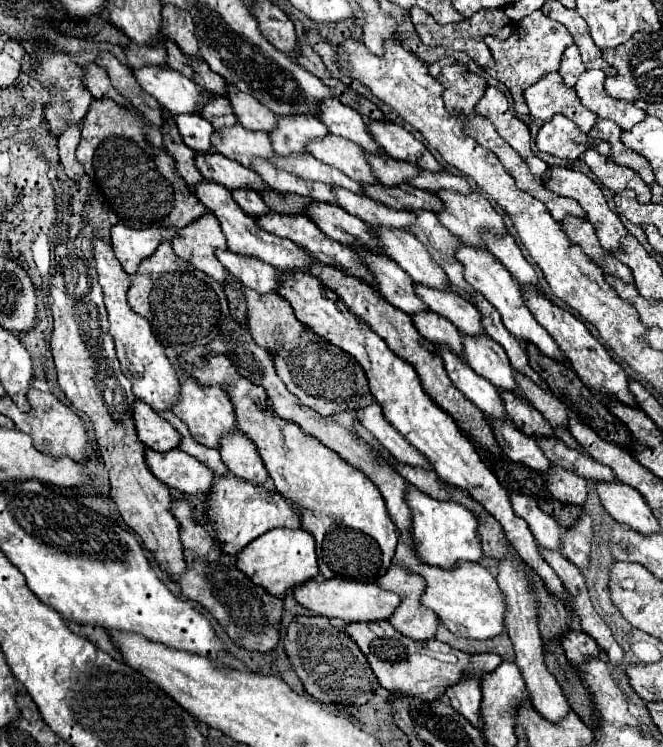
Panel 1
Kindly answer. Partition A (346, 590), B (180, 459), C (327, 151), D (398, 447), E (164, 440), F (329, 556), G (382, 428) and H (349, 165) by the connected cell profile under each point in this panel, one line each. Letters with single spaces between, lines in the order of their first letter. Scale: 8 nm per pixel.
A
B
C H
D G
E
F

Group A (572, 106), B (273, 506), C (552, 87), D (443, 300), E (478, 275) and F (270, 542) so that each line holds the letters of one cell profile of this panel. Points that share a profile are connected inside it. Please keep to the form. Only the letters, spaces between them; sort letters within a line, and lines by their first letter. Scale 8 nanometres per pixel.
A C
B
D
E
F

